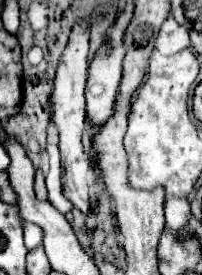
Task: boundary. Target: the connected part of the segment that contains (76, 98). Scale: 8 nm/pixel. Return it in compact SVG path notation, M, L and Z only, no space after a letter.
M76 22L70 32L70 40L62 52L56 80L54 80L54 92L52 92L52 102L54 102L54 124L60 132L60 154L62 154L62 190L64 196L82 212L90 214L90 166L88 166L88 156L84 152L82 144L82 134L86 126L86 104L84 104L84 84L86 84L86 70L88 70L88 24L86 22Z

